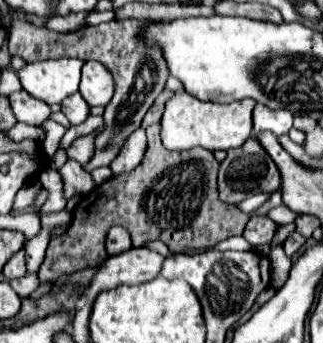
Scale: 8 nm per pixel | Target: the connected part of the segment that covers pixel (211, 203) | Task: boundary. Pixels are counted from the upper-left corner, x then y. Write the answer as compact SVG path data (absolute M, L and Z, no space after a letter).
M160 124L148 126L146 134L148 150L144 160L132 172L118 174L96 186L80 200L76 212L72 212L72 226L68 232L50 240L46 258L38 270L42 282L54 282L60 274L100 266L106 258L104 240L112 226L126 228L132 236L132 246L144 246L148 240L162 240L172 254L214 248L230 236L242 236L250 216L218 200L216 174L220 164L214 154L204 148L186 152L166 150L160 142Z

